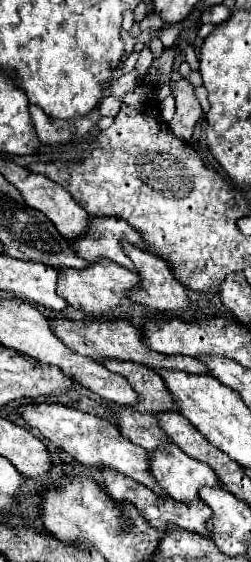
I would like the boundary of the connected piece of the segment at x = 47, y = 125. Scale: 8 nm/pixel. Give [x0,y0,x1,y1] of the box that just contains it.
[30,104,72,144]

